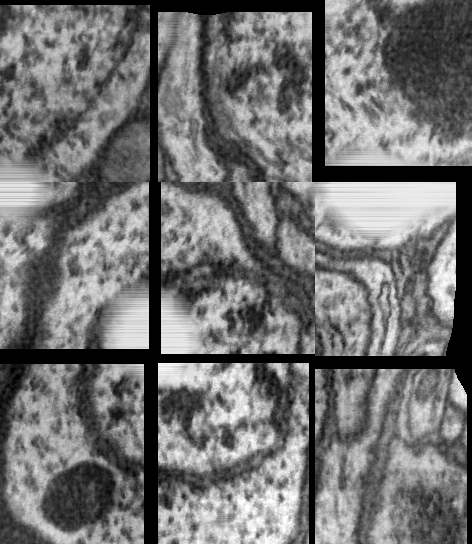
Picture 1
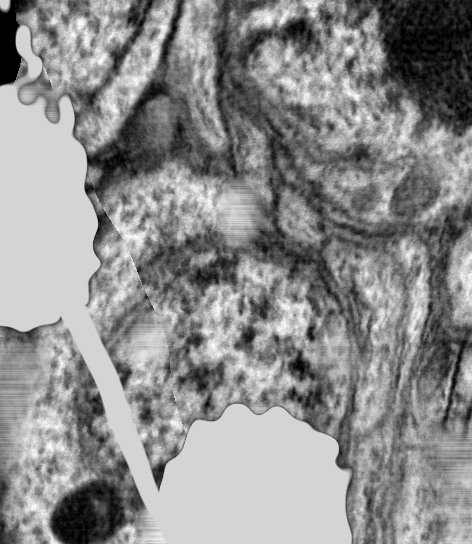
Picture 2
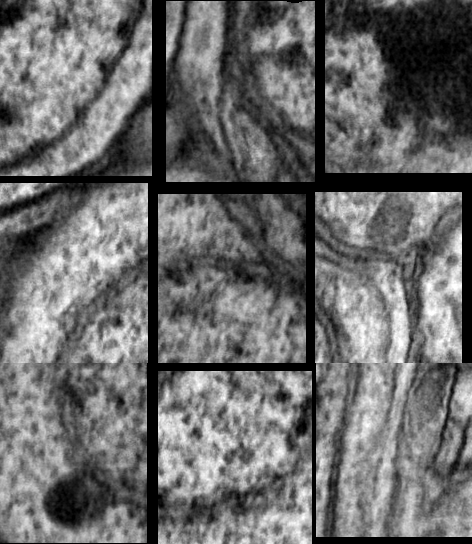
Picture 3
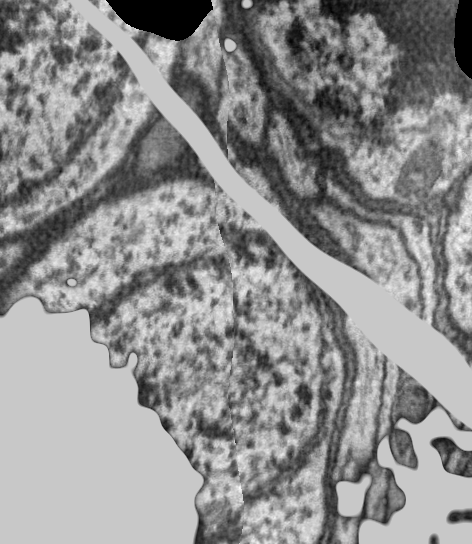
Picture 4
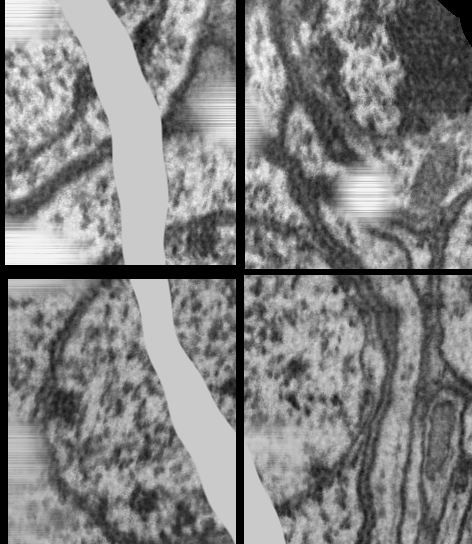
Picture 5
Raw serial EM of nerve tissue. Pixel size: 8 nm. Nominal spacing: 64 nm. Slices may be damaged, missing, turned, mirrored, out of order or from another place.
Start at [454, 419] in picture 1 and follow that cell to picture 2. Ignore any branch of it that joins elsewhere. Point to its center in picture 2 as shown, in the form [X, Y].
[458, 413]

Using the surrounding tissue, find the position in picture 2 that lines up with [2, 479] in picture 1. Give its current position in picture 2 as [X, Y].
[12, 497]

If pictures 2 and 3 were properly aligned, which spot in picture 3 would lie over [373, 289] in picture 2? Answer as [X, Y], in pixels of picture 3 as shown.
[351, 321]

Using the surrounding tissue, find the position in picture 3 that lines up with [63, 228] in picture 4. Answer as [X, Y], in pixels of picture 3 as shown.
[71, 196]

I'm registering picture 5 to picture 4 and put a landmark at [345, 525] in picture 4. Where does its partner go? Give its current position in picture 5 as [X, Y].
[376, 531]

